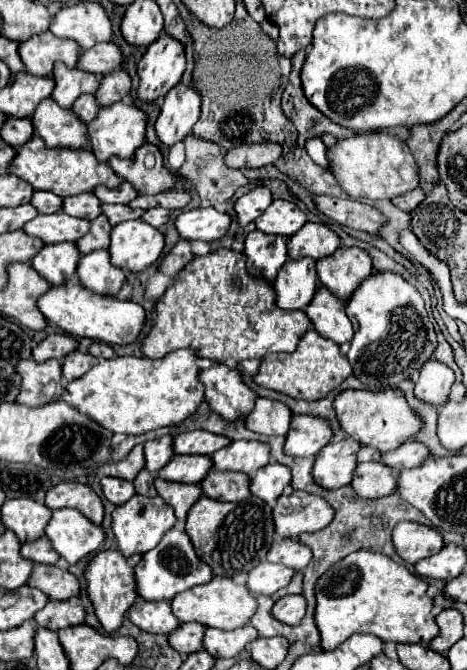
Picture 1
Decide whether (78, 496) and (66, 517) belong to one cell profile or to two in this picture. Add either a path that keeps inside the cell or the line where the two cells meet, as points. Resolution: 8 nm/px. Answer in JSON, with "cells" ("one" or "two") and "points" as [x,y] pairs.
{"cells":"two","points":[[52,511],[66,507],[76,508],[79,512],[82,512],[87,518],[89,518],[89,520],[92,520],[92,523],[101,525]]}

